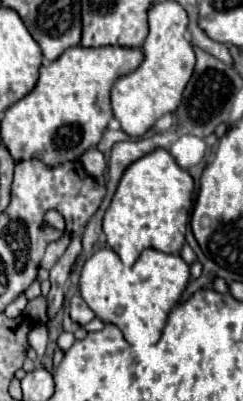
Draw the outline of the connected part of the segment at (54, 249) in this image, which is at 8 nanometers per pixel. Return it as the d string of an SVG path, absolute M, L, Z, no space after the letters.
M63 232L63 236L59 238L59 240L55 240L55 242L51 242L49 246L47 246L47 250L45 250L45 256L43 256L43 260L41 260L41 268L45 268L45 270L51 270L53 266L55 266L55 262L63 256L63 252L67 250L67 244L71 244L71 232Z

